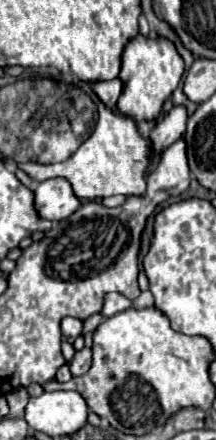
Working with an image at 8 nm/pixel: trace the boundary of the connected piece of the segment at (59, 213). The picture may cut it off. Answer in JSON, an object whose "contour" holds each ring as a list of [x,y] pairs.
{"contour":[[[51,178],[45,182],[39,182],[39,186],[33,190],[33,204],[41,218],[57,222],[69,218],[79,208],[79,198],[73,194],[71,184],[65,182],[65,178]]]}

